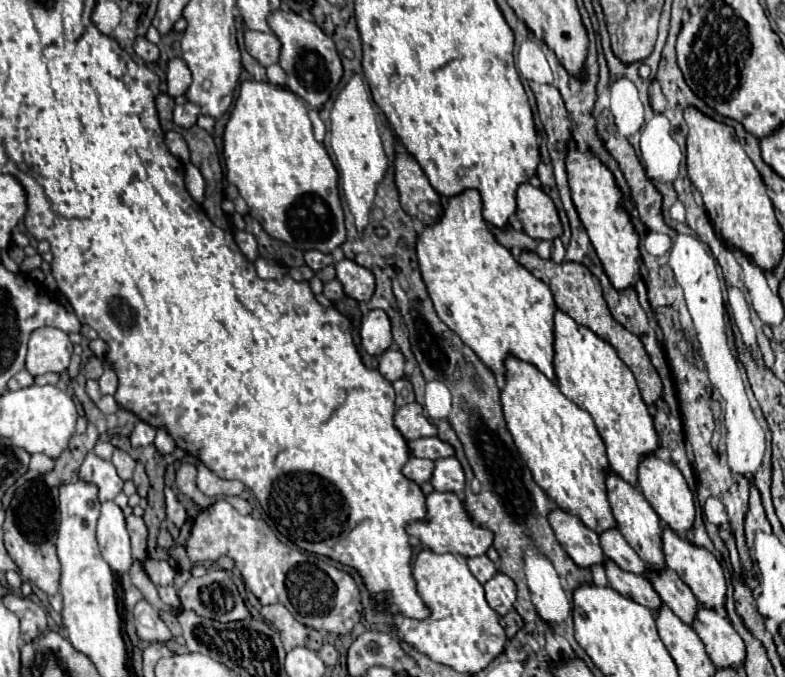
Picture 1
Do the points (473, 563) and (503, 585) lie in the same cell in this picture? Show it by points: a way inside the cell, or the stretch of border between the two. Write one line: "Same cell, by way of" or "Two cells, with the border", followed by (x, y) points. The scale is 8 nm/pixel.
Two cells, with the border (484, 585), (486, 584), (486, 582), (488, 582), (488, 580), (490, 580), (490, 578), (493, 578), (497, 574), (497, 571), (499, 569)

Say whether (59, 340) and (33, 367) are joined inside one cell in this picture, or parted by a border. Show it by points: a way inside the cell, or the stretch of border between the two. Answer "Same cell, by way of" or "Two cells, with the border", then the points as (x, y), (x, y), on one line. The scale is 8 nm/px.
Same cell, by way of (50, 357)

